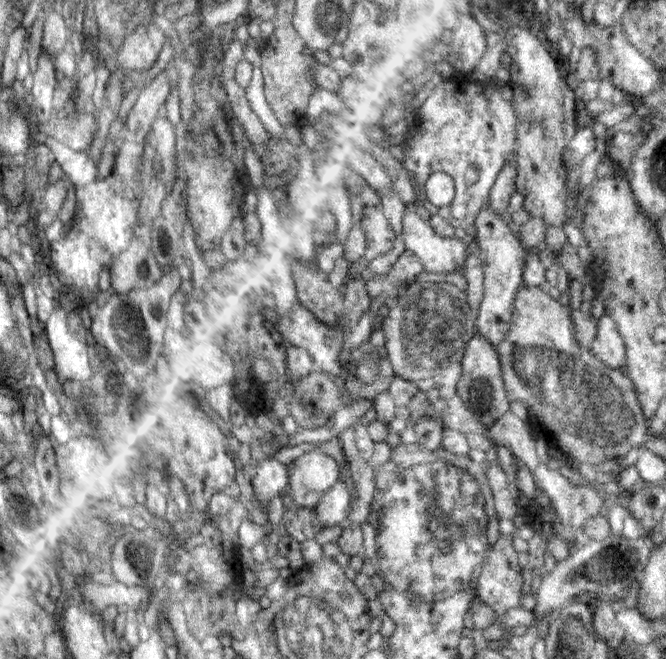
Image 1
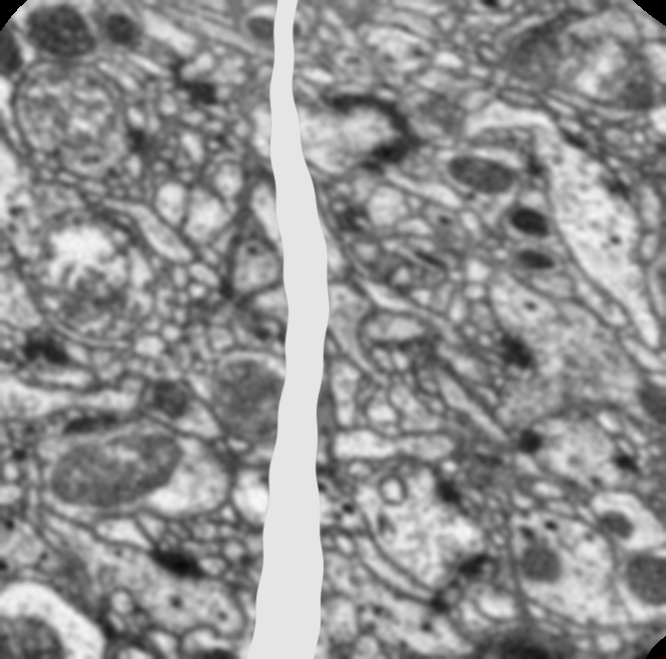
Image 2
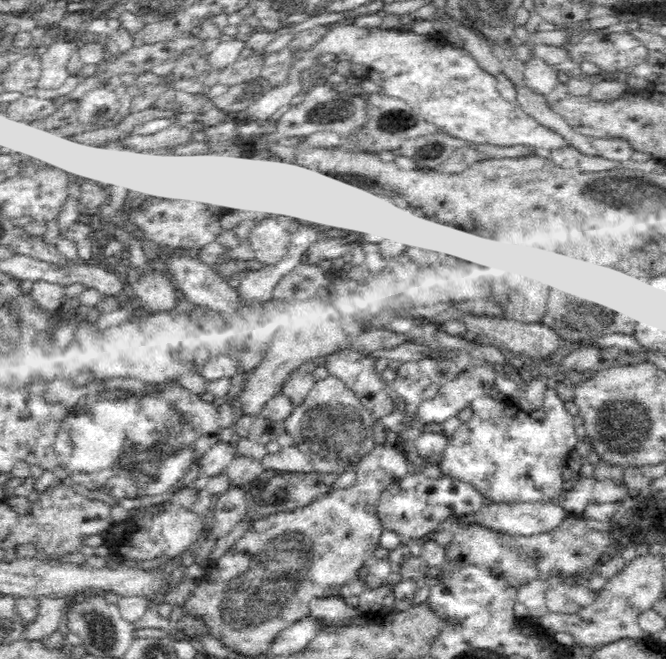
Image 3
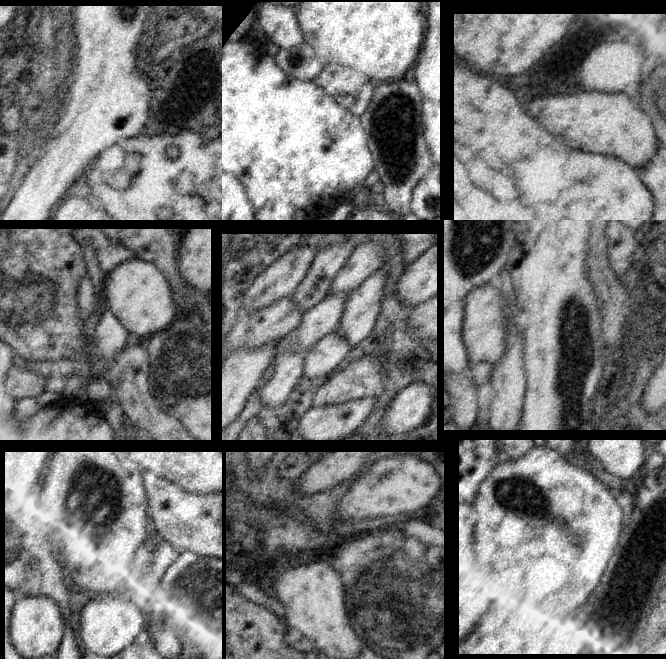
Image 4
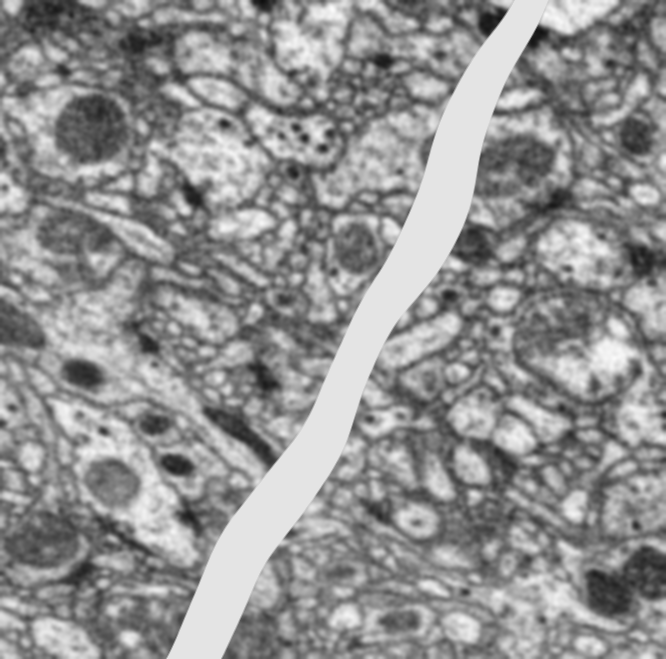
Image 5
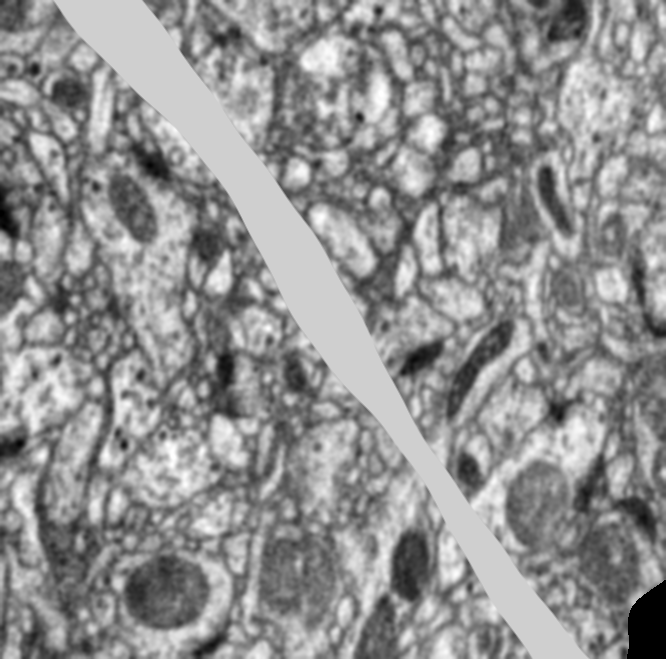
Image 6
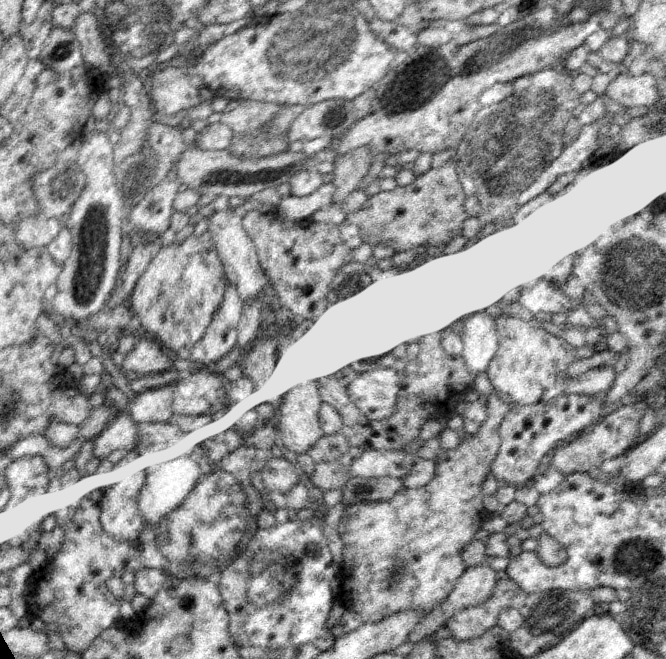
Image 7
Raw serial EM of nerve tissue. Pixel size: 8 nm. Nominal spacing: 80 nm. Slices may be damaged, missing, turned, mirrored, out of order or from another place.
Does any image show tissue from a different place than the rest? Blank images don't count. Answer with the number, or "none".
4

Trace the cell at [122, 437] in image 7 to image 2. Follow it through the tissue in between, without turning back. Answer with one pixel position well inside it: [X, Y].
[160, 238]

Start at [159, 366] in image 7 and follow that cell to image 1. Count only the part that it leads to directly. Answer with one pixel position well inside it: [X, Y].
[270, 477]

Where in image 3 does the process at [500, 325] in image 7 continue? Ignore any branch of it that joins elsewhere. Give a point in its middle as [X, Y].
[509, 457]

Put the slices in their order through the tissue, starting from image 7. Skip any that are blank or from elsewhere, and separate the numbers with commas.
7, 6, 5, 3, 2, 1

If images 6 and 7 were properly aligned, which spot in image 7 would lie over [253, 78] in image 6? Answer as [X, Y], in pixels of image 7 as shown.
[251, 588]

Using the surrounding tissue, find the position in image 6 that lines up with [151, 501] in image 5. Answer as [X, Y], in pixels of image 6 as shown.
[549, 457]

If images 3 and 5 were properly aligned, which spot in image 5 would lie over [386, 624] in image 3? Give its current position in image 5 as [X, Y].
[384, 53]

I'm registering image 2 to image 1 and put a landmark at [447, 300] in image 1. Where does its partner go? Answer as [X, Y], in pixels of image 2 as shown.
[262, 429]

